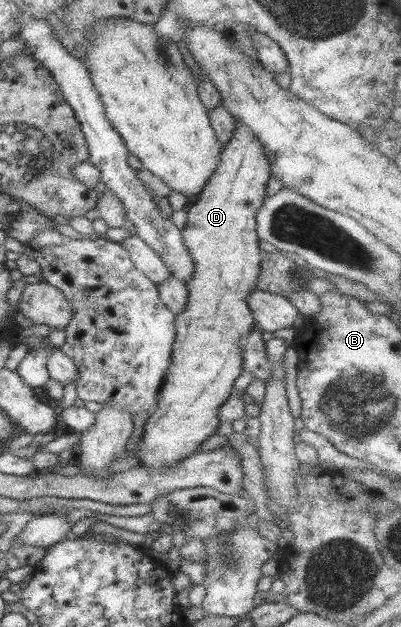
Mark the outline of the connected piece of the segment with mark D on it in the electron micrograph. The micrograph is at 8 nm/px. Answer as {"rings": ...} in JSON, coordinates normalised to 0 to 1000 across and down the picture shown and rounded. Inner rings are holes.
{"rings":[[[586,193],[584,215],[554,239],[544,266],[514,290],[511,300],[466,329],[469,351],[464,364],[454,367],[454,384],[484,416],[486,431],[461,451],[469,461],[464,493],[436,504],[441,533],[429,555],[431,576],[424,577],[399,622],[394,649],[374,659],[357,684],[349,721],[342,726],[354,737],[344,743],[401,750],[434,742],[479,721],[496,719],[504,705],[544,691],[546,649],[574,633],[584,608],[608,592],[608,558],[601,553],[623,523],[636,518],[613,477],[623,464],[638,461],[648,439],[653,399],[646,394],[636,348],[663,317],[663,295],[673,282],[673,262],[658,247],[653,230],[623,206]]]}

